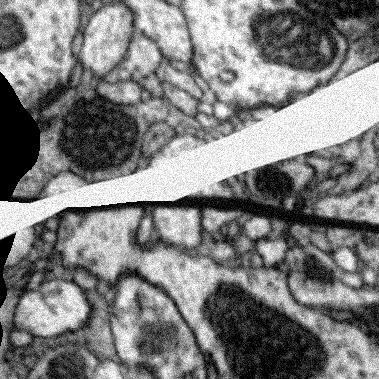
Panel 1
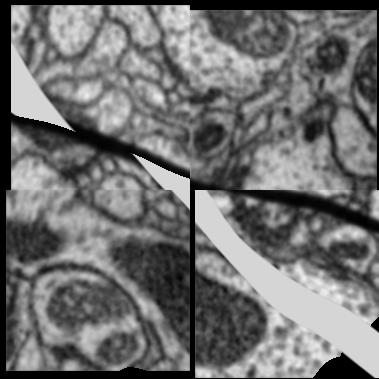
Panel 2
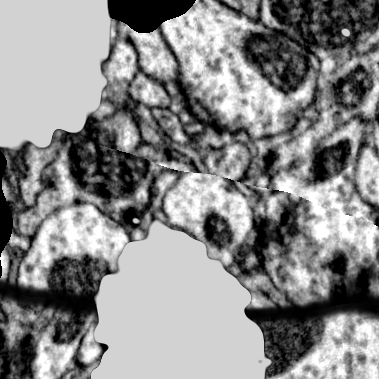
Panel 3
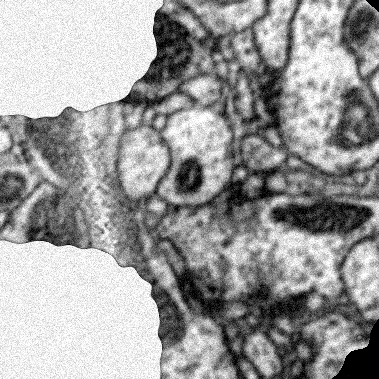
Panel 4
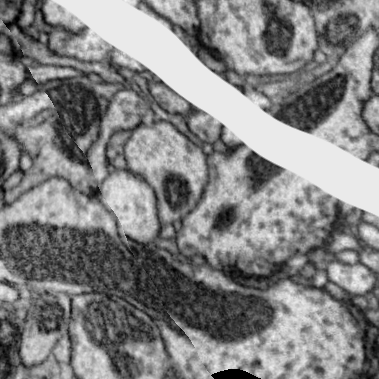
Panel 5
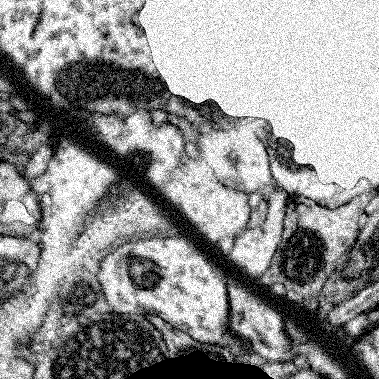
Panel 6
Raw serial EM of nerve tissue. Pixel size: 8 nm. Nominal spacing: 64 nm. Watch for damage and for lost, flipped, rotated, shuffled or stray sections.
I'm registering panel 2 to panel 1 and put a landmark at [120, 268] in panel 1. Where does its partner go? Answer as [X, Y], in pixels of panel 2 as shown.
[40, 250]

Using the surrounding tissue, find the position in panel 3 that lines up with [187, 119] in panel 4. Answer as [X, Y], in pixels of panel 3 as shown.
[183, 197]

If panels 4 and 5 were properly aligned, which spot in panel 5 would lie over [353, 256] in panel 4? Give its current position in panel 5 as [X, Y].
[364, 112]

